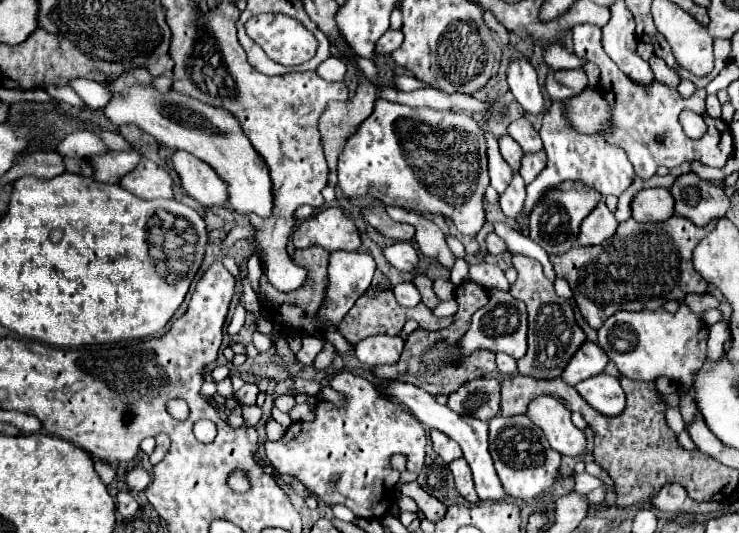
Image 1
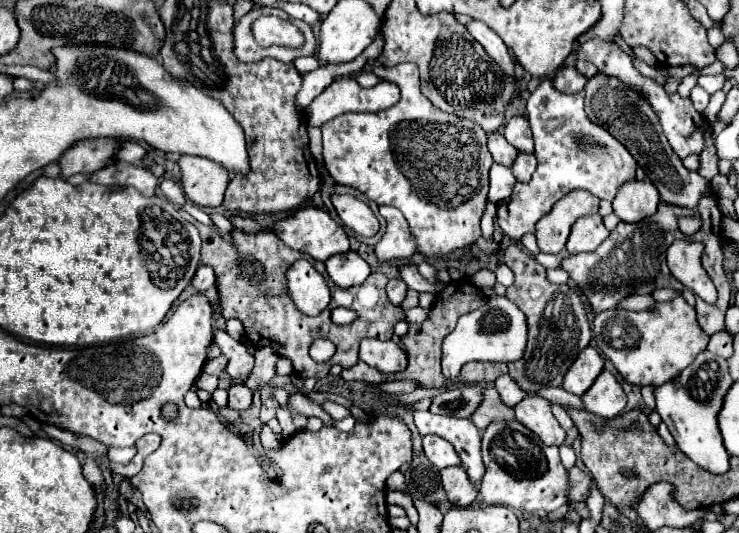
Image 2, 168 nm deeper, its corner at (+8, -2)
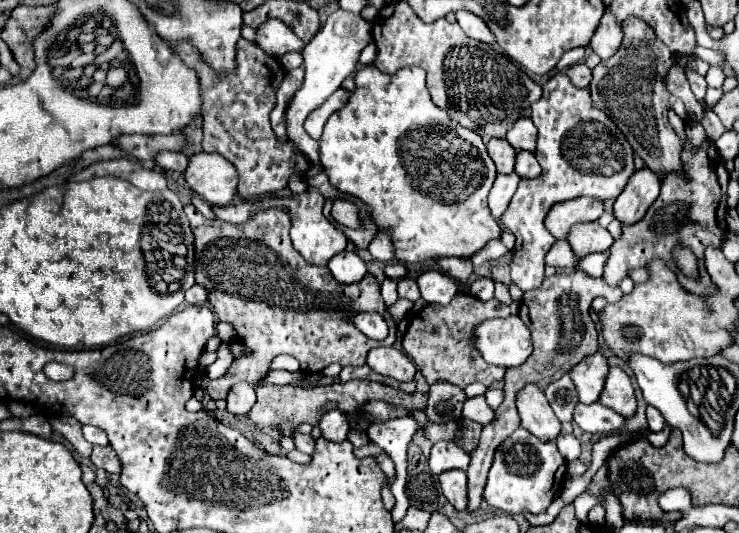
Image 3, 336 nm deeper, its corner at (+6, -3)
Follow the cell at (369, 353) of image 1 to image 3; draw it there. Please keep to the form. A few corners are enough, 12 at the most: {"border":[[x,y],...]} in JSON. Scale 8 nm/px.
{"border":[[372,348],[368,366],[398,382],[410,382],[414,362],[396,348]]}

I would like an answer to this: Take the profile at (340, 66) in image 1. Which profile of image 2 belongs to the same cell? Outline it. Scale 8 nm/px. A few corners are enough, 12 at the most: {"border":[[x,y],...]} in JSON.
{"border":[[300,57],[294,67],[304,75],[318,69],[316,57]]}

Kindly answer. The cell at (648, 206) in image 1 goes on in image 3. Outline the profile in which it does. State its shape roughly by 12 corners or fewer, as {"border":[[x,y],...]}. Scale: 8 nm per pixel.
{"border":[[650,168],[630,176],[614,202],[620,224],[642,220],[660,194]]}

